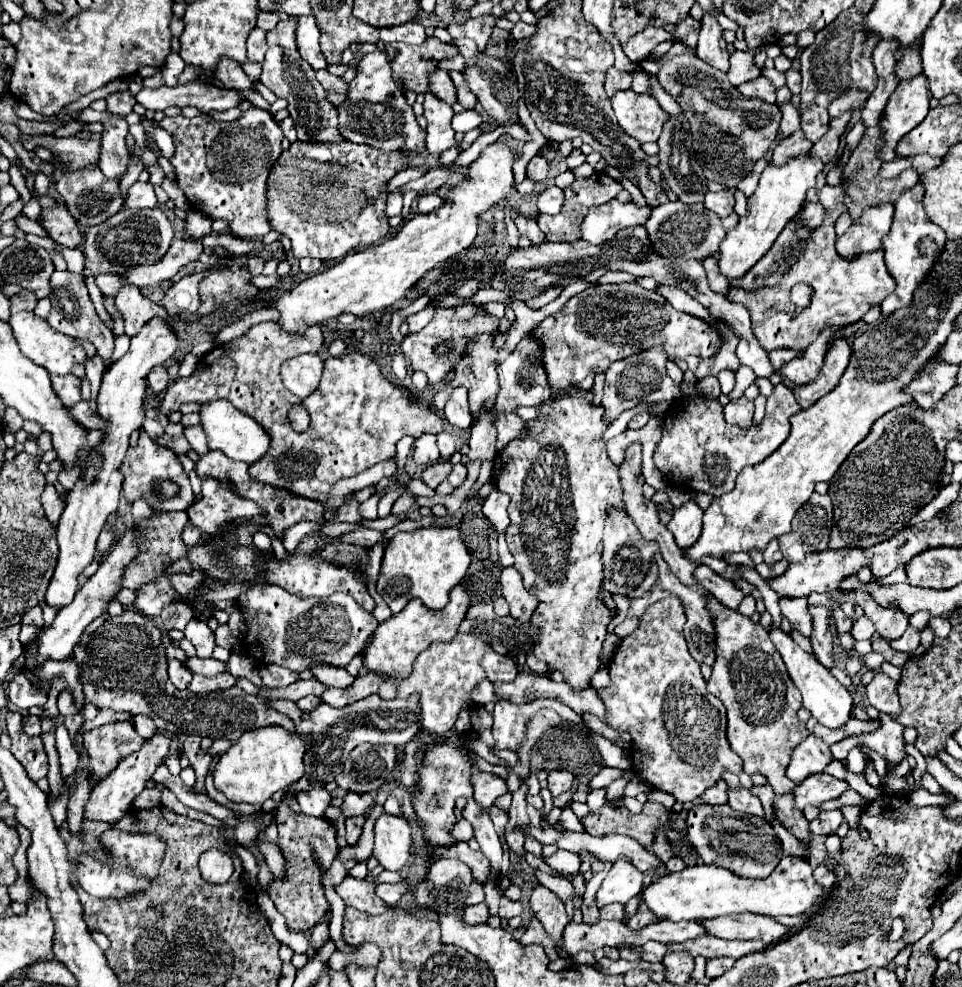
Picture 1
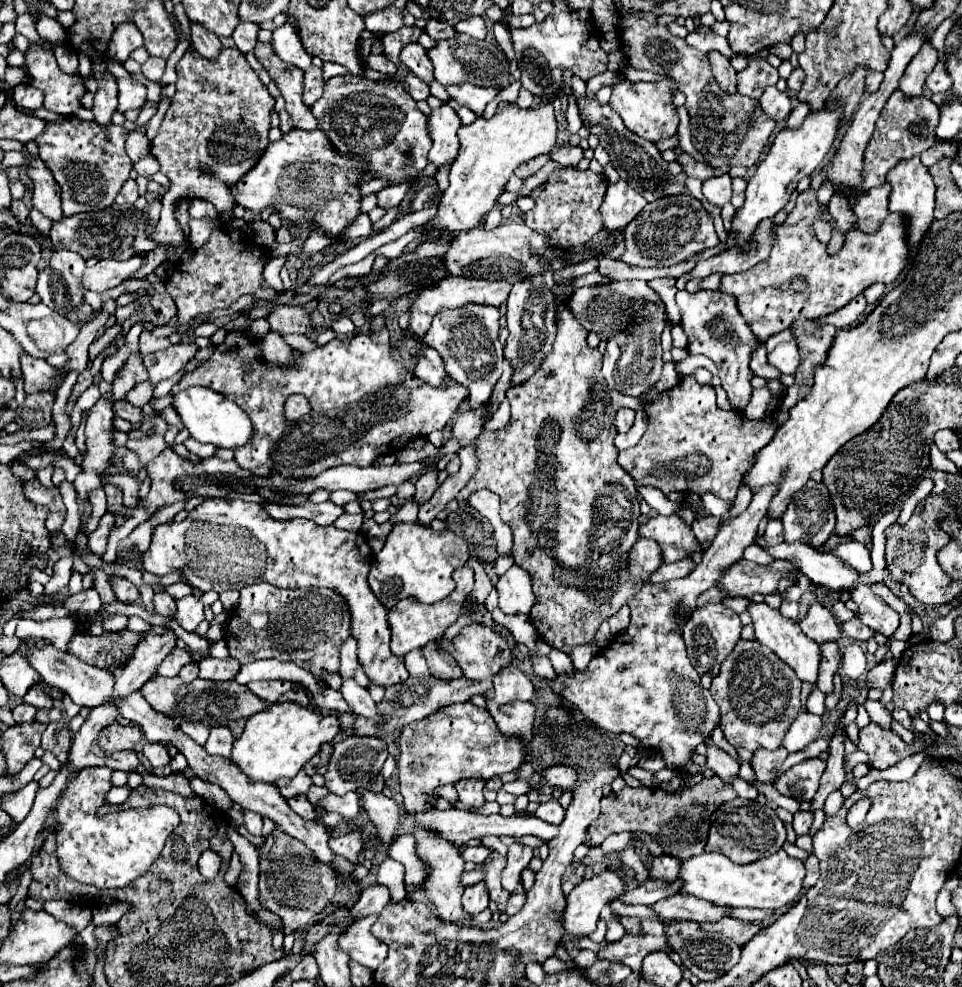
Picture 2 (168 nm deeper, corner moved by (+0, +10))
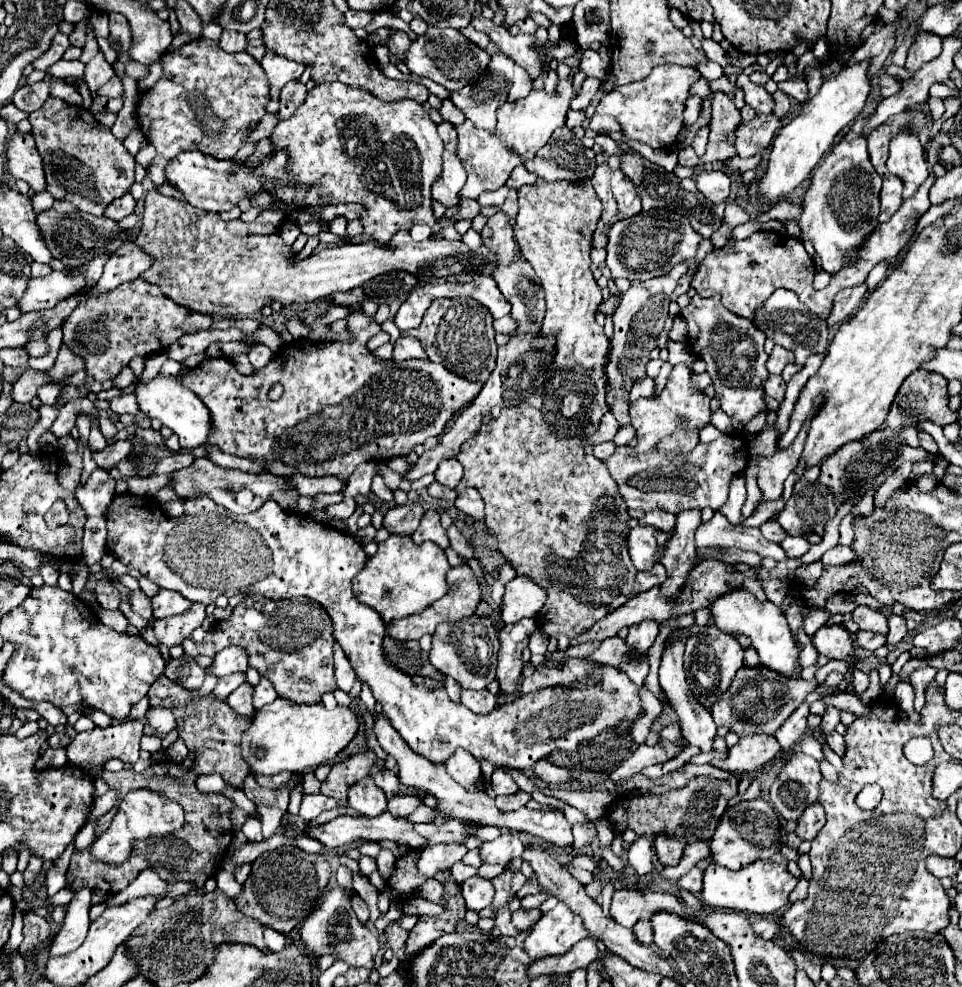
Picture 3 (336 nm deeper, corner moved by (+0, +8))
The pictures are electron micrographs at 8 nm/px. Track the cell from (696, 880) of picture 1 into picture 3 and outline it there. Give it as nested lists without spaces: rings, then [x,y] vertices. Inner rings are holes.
[[[774,856],[770,860],[756,860],[754,864],[742,870],[728,870],[718,864],[710,864],[704,872],[704,888],[702,900],[706,906],[722,908],[722,910],[738,910],[748,914],[772,914],[788,904],[790,892],[796,888],[798,878],[794,878],[788,868],[788,860],[782,856]]]

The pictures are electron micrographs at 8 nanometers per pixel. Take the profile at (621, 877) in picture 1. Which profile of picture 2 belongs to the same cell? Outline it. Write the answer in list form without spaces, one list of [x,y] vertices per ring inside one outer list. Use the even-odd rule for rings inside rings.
[[[606,868],[606,870],[602,870],[600,874],[594,874],[592,878],[582,880],[580,884],[576,884],[574,890],[572,890],[572,892],[568,894],[568,898],[566,898],[566,910],[564,910],[564,914],[562,914],[566,932],[568,932],[570,936],[588,936],[588,934],[592,934],[592,932],[596,930],[596,920],[600,918],[602,908],[604,908],[608,902],[616,900],[616,898],[624,892],[624,888],[626,888],[626,882],[624,882],[624,878],[618,874],[618,870],[614,870],[614,868]]]

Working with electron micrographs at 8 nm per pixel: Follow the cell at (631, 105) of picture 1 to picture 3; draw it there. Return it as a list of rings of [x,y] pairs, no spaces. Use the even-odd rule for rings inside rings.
[[[664,64],[650,72],[648,78],[640,82],[630,82],[606,94],[596,106],[598,114],[614,116],[626,138],[644,142],[652,148],[668,148],[676,142],[676,136],[684,128],[684,102],[688,98],[690,86],[700,78],[700,72],[694,68]]]

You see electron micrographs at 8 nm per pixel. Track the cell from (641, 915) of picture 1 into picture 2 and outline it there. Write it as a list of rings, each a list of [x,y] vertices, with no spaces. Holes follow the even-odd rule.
[[[676,856],[654,858],[652,868],[650,868],[650,880],[670,882],[674,880],[674,876],[678,876],[678,866],[680,866],[680,860]]]

